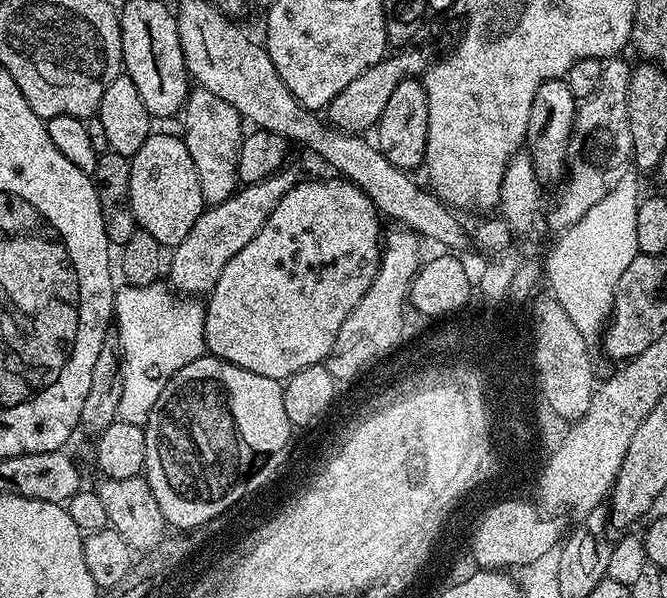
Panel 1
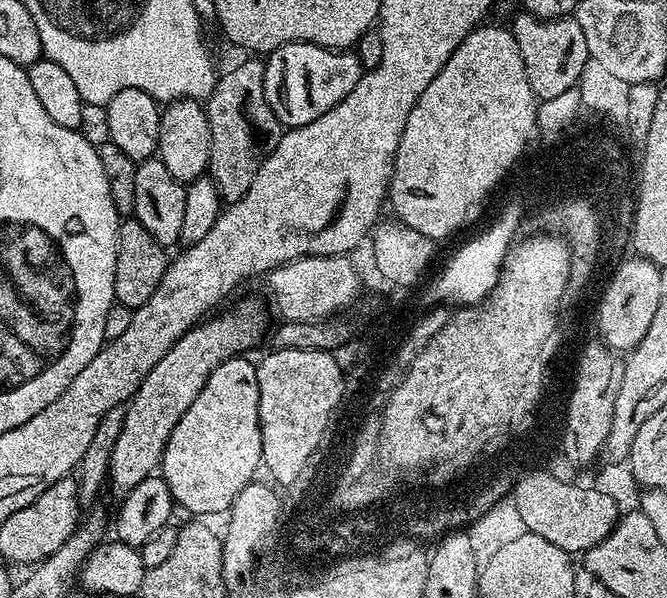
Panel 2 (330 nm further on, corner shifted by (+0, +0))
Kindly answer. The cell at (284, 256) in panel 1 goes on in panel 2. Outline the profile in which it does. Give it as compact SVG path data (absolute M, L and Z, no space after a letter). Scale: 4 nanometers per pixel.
M240 302L214 320L205 319L174 342L166 358L146 374L131 400L127 401L128 413L110 454L106 483L109 489L112 487L117 492L117 497L123 498L138 486L138 482L159 469L166 442L174 426L178 426L178 418L190 410L190 402L198 398L202 386L206 386L206 378L210 378L217 366L230 357L248 354L263 336L265 339L269 328L268 316L258 303Z

